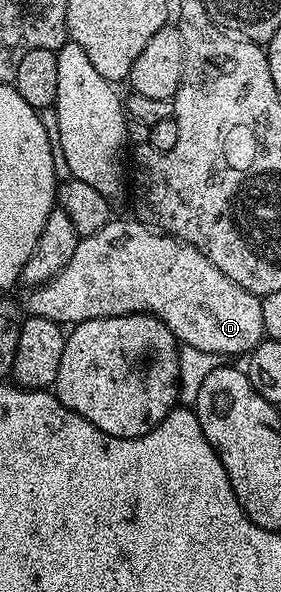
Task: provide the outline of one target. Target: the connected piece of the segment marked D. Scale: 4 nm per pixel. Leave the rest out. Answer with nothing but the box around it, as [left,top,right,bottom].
[27,220,264,356]

